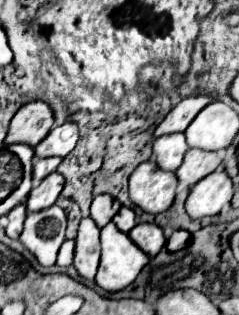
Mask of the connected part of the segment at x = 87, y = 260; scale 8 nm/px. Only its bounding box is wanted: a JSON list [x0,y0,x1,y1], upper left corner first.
[74,219,100,279]

